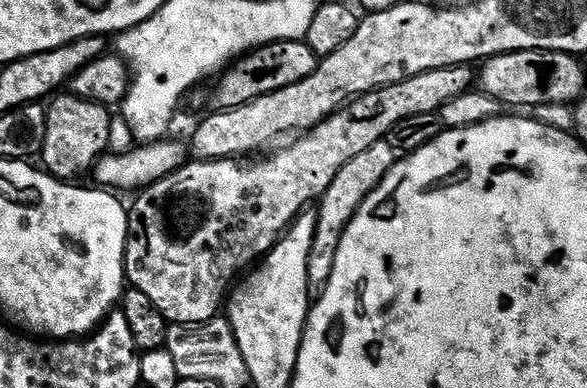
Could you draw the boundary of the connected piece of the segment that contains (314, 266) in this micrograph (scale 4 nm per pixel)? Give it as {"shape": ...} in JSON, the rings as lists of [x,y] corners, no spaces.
{"shape":[[[388,139],[375,142],[375,146],[363,150],[363,154],[351,158],[351,162],[347,162],[347,166],[343,166],[343,170],[339,170],[339,174],[335,174],[331,186],[327,186],[327,190],[321,195],[315,208],[317,213],[315,240],[311,242],[311,254],[307,258],[310,301],[316,302],[321,297],[331,278],[331,270],[335,270],[335,254],[339,250],[339,242],[343,238],[351,218],[355,218],[355,214],[359,210],[359,206],[363,206],[367,194],[371,194],[371,190],[375,190],[375,186],[379,186],[379,182],[383,182],[387,170],[391,170],[391,166],[395,166],[398,159],[399,153],[389,145]]]}

